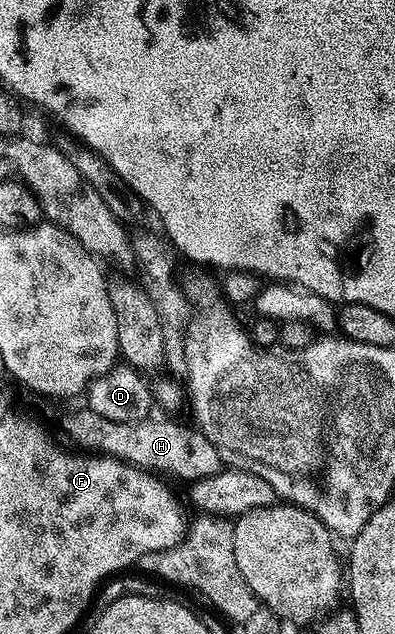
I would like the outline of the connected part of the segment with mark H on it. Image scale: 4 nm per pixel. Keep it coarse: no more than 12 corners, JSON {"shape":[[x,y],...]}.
{"shape":[[88,407],[64,427],[81,448],[193,483],[223,456],[190,425],[116,424]]}

